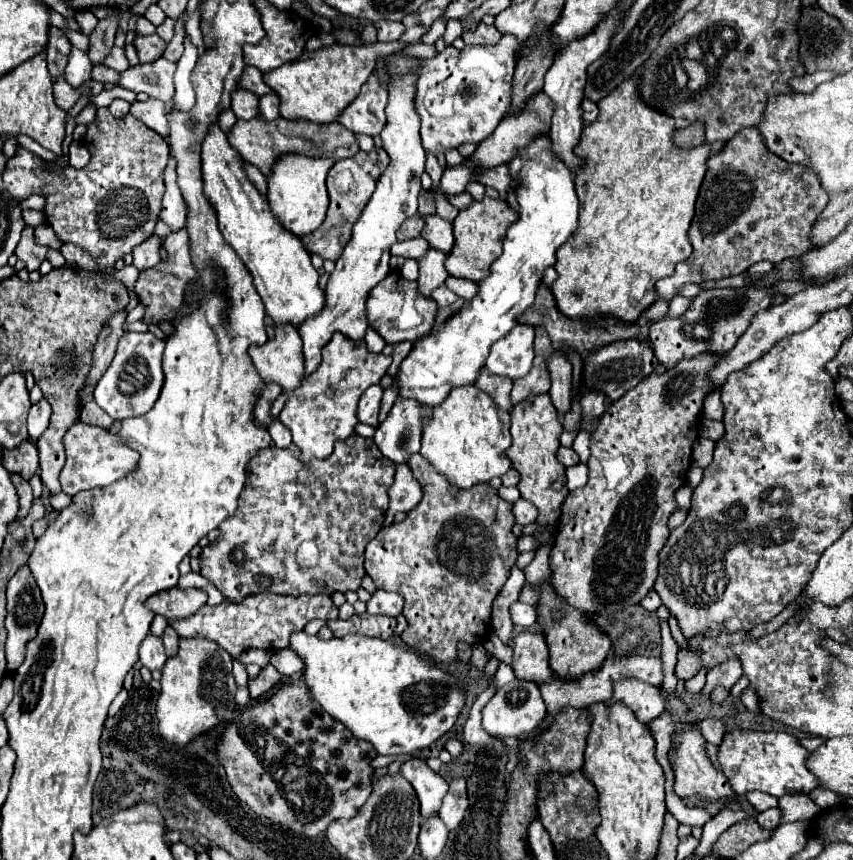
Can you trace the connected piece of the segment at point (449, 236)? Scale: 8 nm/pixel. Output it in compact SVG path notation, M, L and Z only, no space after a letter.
M438 215L426 217L426 229L422 231L422 237L430 243L432 249L442 251L444 255L450 255L454 247L454 233L452 233L452 223L444 221Z

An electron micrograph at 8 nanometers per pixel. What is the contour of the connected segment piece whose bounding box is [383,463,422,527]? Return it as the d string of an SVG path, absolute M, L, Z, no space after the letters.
M406 463L396 467L396 479L394 485L390 487L390 509L386 513L383 527L387 527L394 522L394 516L398 511L410 511L416 507L420 501L422 491L420 483L414 479L410 467Z

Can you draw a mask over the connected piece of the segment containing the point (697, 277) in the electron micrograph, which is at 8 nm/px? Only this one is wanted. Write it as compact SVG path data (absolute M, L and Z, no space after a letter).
M744 127L726 143L720 153L708 159L708 171L696 201L696 215L688 231L694 251L686 261L678 263L672 279L662 279L656 283L658 299L670 303L686 283L702 285L704 281L718 281L730 275L738 275L764 259L782 263L790 257L802 257L812 247L812 227L818 215L824 211L826 203L828 195L822 191L822 185L812 171L806 171L802 165L792 165L768 151L758 127Z

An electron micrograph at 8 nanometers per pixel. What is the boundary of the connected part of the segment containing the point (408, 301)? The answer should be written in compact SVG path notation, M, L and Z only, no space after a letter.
M392 271L382 279L368 295L366 311L368 311L368 323L372 329L378 331L386 339L386 343L400 343L400 341L416 341L422 335L426 335L432 329L434 315L436 315L436 303L430 297L424 297L416 289L416 281L404 279L398 271Z

